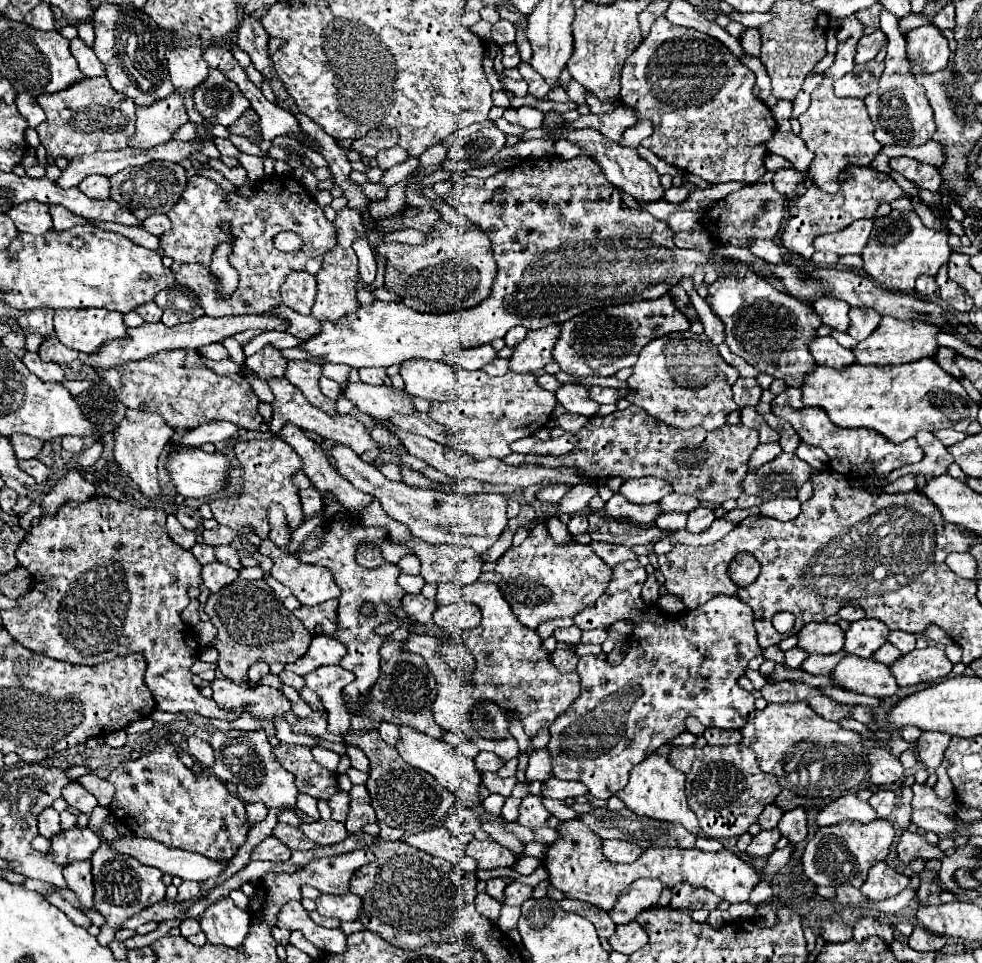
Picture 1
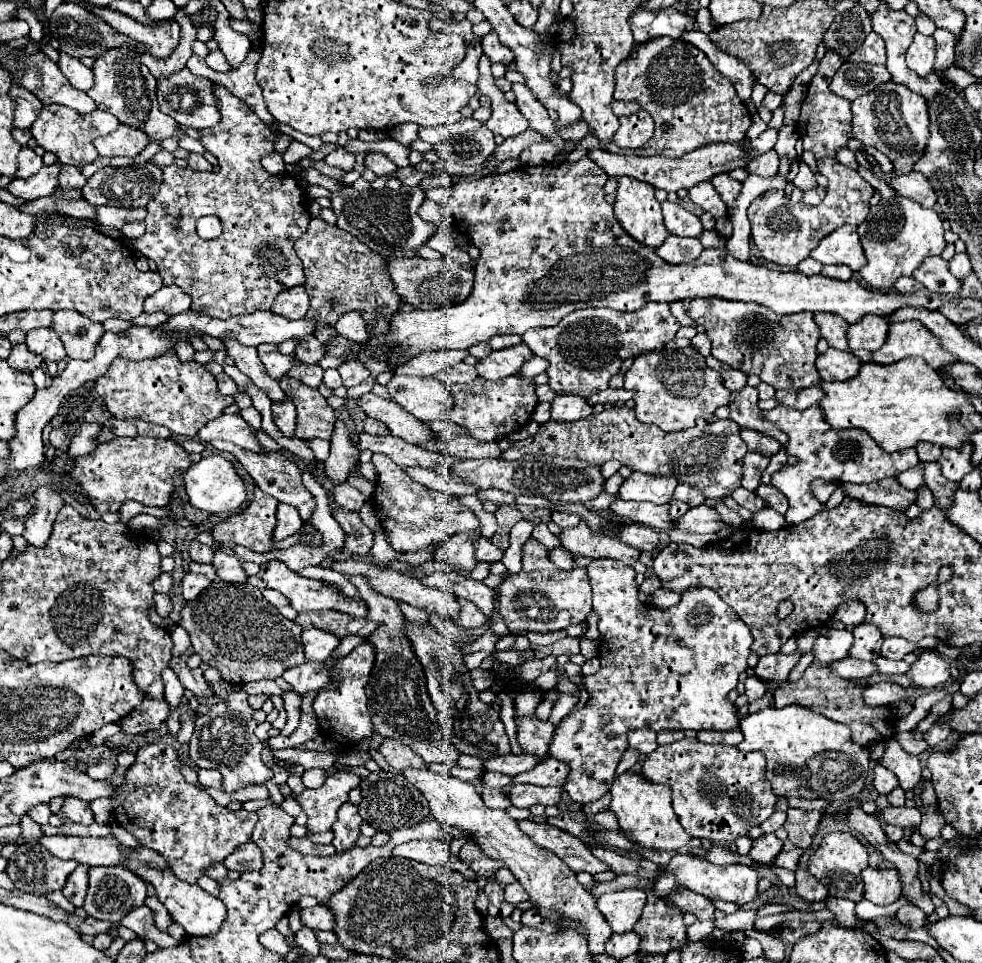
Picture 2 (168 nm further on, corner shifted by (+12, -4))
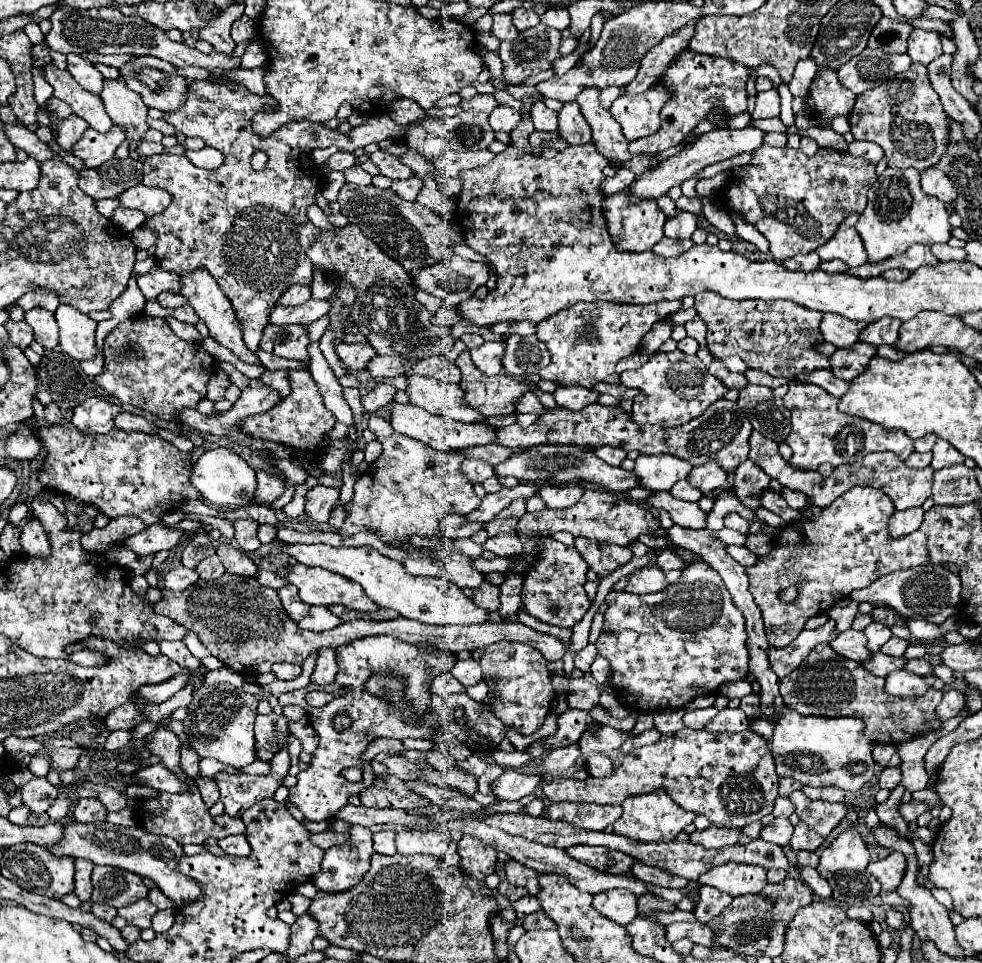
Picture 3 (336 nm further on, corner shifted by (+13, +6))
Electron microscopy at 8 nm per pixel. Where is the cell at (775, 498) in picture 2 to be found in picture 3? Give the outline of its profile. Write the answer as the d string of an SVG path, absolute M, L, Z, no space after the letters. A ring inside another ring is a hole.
M781 488L781 496L789 504L789 508L793 508L793 510L803 510L805 508L805 498L807 496L803 492L797 492L797 490L791 490L791 488Z

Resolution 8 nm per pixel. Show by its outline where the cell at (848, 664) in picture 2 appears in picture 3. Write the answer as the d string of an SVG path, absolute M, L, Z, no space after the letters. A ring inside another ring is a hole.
M873 652L871 658L863 660L861 664L869 670L869 672L875 672L875 676L887 676L887 672L893 672L893 670L899 670L903 668L903 662L905 658L893 658L893 656L887 656L883 652Z

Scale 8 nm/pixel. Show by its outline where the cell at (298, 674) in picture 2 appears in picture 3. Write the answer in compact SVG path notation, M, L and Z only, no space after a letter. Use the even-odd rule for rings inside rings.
M277 662L273 664L273 672L279 680L293 680L303 672L303 668L297 664L289 664L289 662Z

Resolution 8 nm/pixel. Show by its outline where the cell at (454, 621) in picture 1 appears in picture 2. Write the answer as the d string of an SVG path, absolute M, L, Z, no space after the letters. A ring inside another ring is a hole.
M460 600L460 616L454 622L462 628L478 628L478 626L484 626L488 622L488 618L472 602Z

